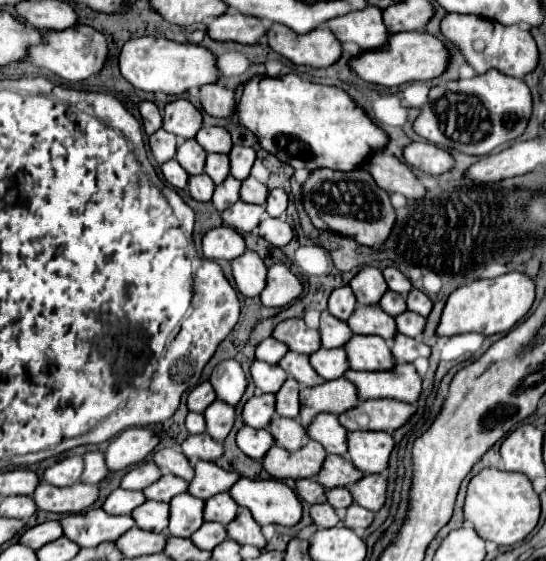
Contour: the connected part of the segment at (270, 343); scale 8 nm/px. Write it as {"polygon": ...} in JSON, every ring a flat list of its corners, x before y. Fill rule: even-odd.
{"polygon":[[268,337,262,343,258,343,256,359,264,361,264,363,278,363,286,355,286,351,288,351,286,345,282,345,280,341,274,341,272,337]]}

